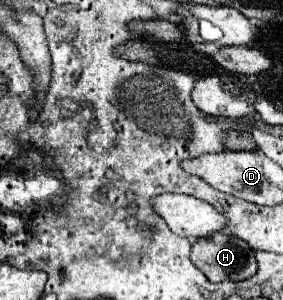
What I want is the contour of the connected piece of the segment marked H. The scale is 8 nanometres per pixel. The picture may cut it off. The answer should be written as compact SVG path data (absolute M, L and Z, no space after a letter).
M218 231L212 239L198 239L192 245L192 261L212 281L244 281L258 271L254 251L230 231Z

